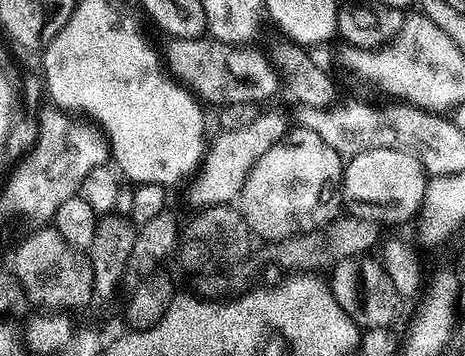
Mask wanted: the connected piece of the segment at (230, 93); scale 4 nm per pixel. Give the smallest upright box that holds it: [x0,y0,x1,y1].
[167,39,282,107]

